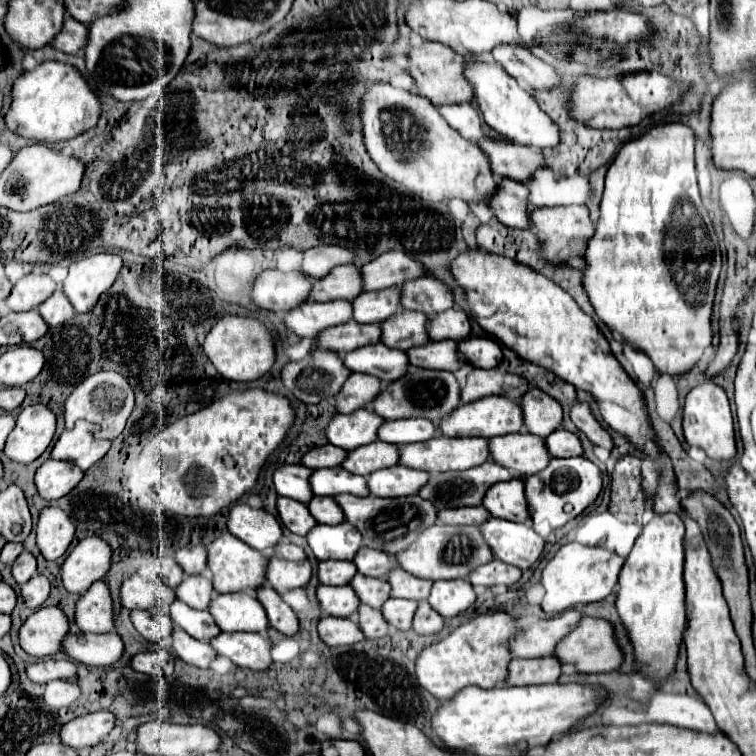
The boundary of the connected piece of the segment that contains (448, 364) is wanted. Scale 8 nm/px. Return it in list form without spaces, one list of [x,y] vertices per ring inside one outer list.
[[[427,341],[425,345],[417,345],[413,349],[407,349],[407,359],[415,367],[423,369],[445,369],[445,371],[457,371],[465,363],[457,357],[457,341]]]

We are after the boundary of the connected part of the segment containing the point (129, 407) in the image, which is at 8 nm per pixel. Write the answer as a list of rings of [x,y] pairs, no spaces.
[[[99,371],[91,377],[87,377],[65,401],[65,427],[73,429],[77,419],[85,419],[91,423],[101,425],[101,431],[97,433],[97,437],[101,439],[115,439],[117,435],[121,435],[121,431],[125,429],[127,417],[133,411],[133,389],[127,383],[127,379],[115,371]]]

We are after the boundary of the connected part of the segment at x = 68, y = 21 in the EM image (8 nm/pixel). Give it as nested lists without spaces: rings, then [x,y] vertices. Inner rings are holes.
[[[65,15],[65,25],[63,25],[61,33],[49,45],[57,51],[77,55],[77,53],[81,53],[81,49],[85,45],[85,39],[87,39],[87,27],[79,21],[75,21],[73,17]]]

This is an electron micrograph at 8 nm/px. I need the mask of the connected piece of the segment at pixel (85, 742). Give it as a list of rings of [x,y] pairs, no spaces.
[[[109,711],[87,713],[87,715],[75,717],[69,723],[61,725],[59,739],[61,739],[61,743],[65,743],[73,749],[91,747],[103,735],[107,735],[113,727],[115,727],[115,715],[113,713],[109,713]]]

